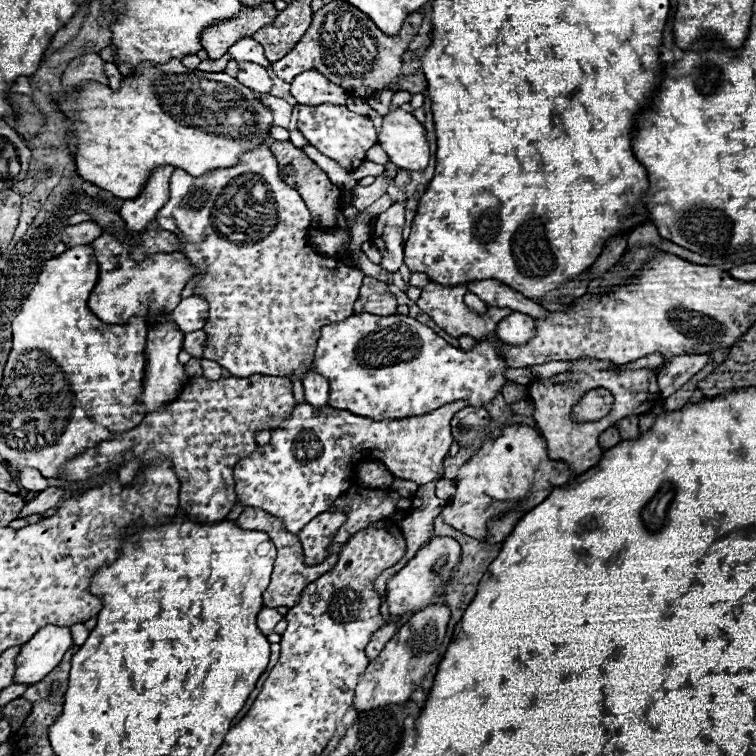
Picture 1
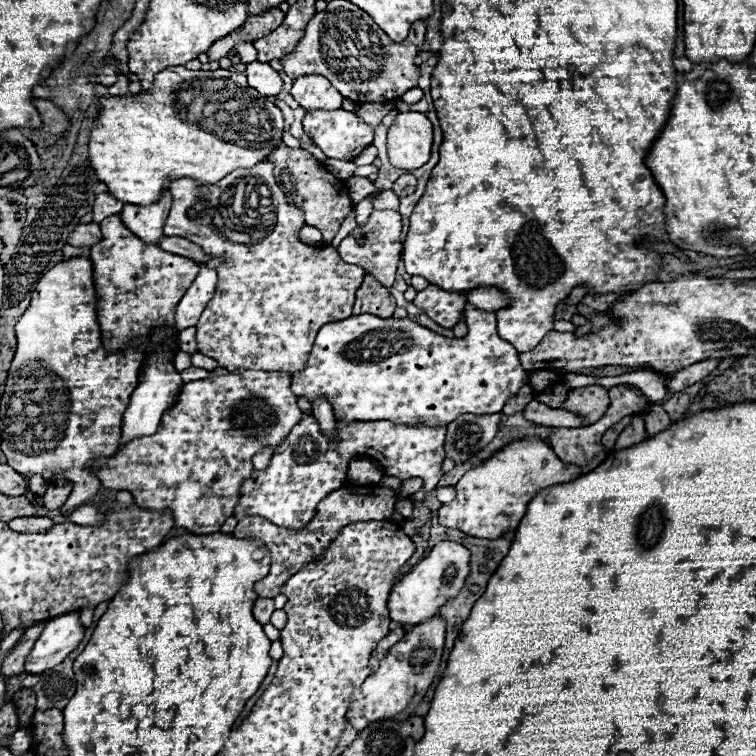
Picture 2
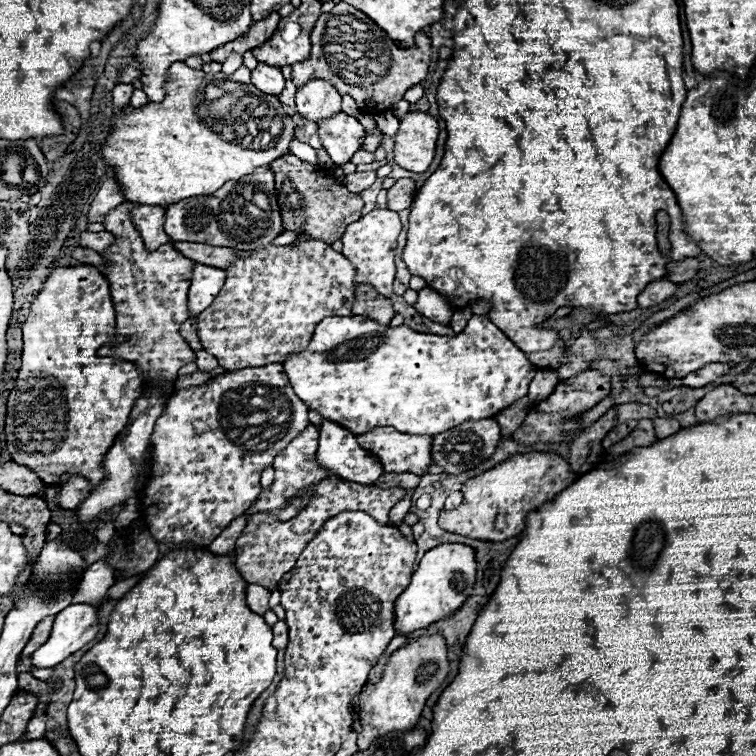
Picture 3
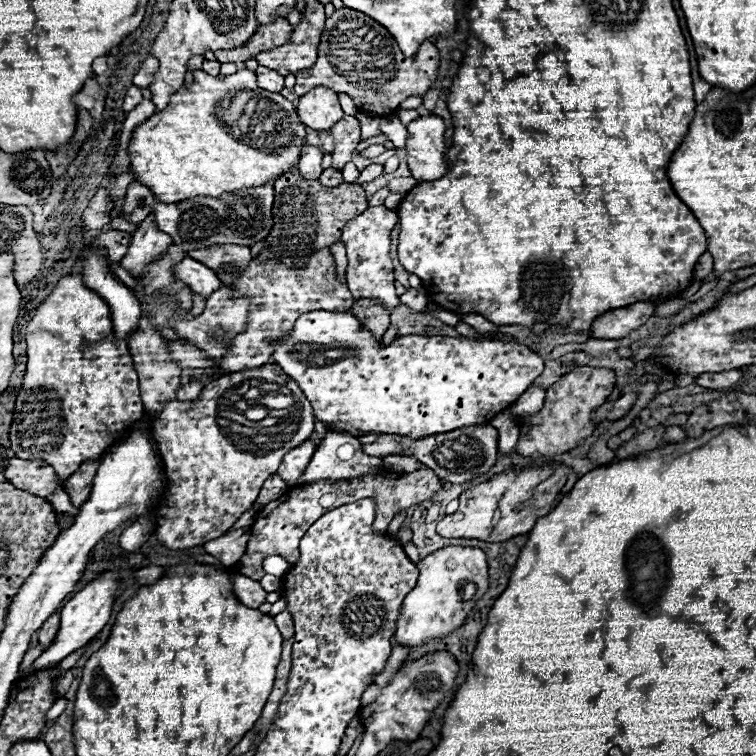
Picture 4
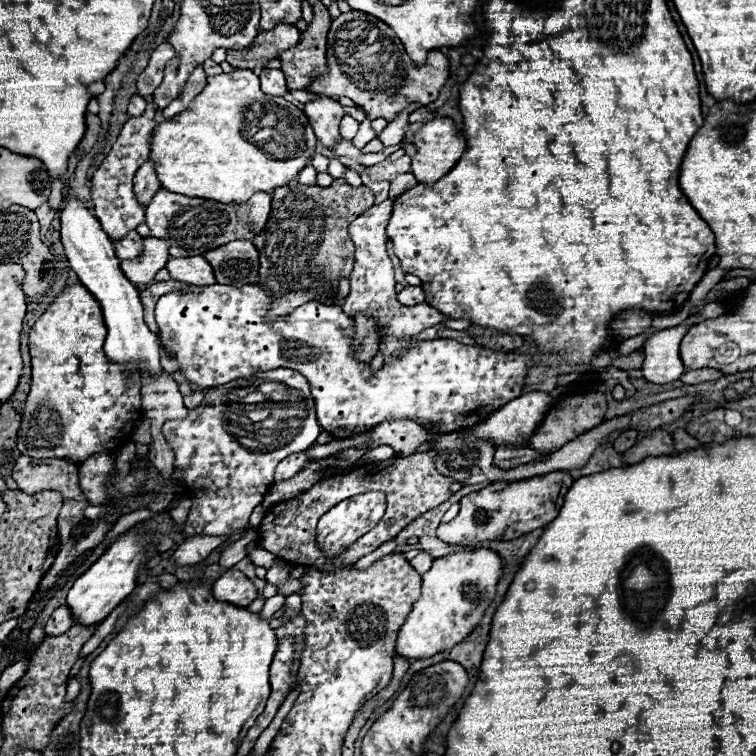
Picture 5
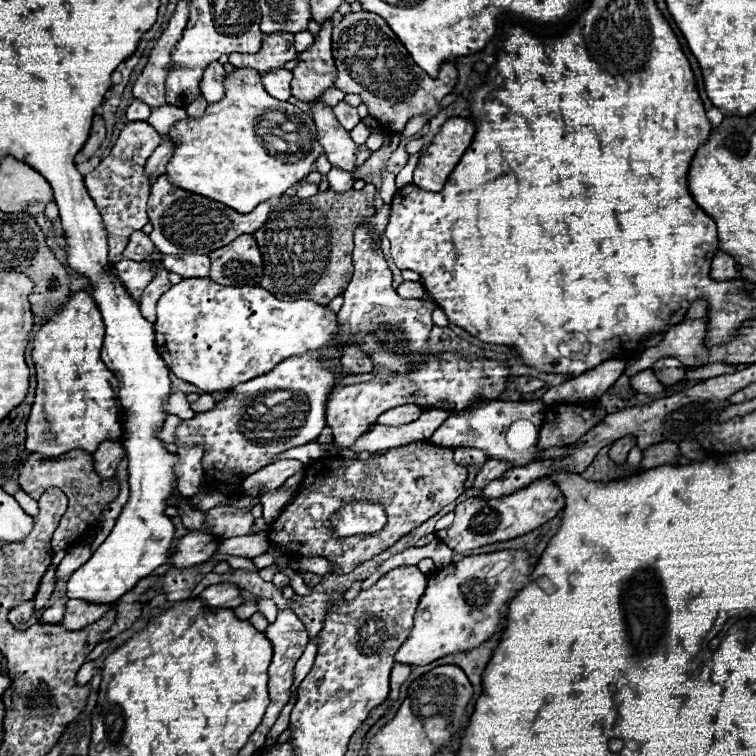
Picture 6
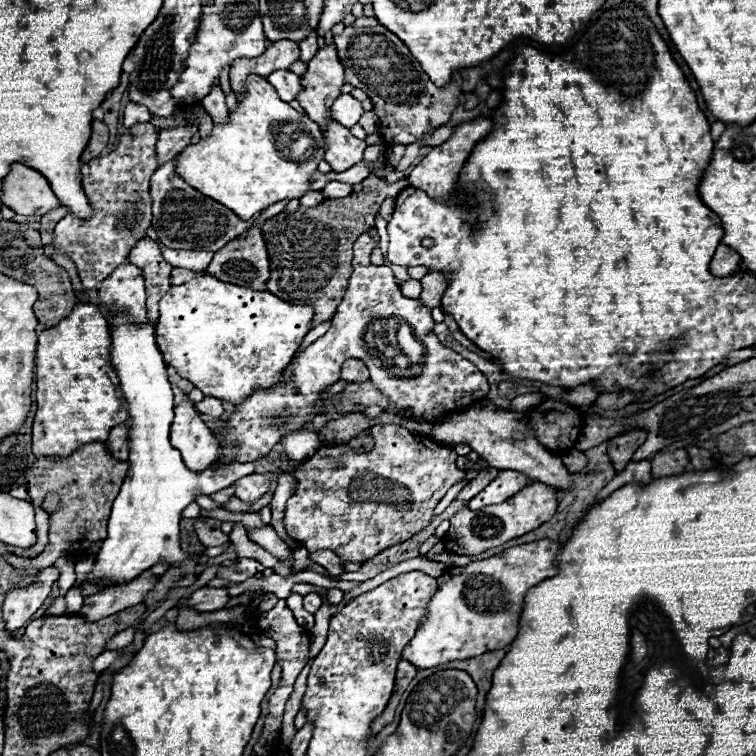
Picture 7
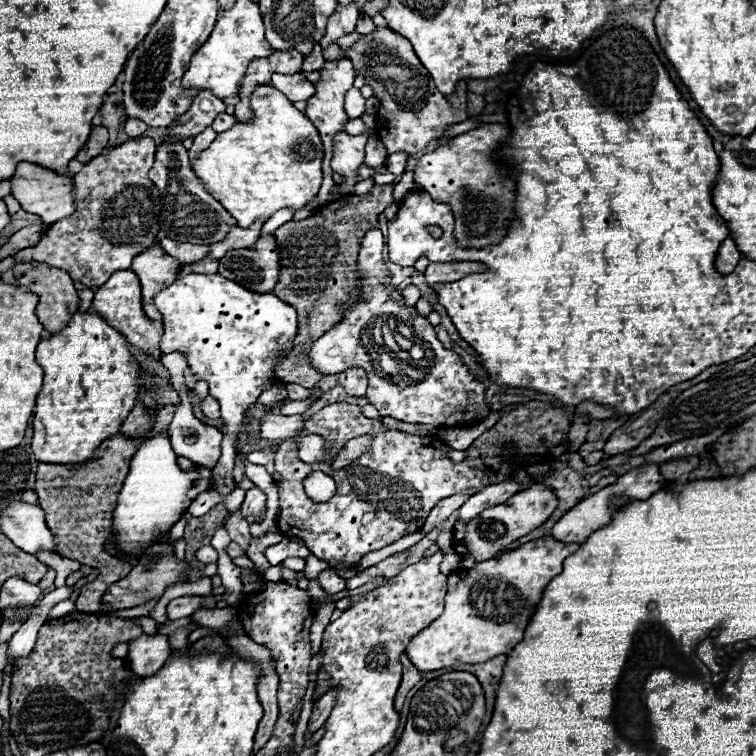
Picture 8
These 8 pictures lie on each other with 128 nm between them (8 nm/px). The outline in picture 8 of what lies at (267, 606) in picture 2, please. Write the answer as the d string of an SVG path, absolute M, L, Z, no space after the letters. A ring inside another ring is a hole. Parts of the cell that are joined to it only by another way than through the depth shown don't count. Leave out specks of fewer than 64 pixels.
M180 596L172 600L166 608L168 620L180 620L186 616L192 616L198 608L214 608L216 600L214 598L204 598L204 596Z

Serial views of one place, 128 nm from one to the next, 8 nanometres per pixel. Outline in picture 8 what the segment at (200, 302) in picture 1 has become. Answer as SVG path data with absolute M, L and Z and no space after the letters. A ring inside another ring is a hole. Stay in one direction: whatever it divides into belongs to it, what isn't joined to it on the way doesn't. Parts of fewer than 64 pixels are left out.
M162 238L160 246L176 260L180 260L182 264L190 264L196 262L200 258L204 258L208 254L208 246L204 244L188 244L188 242L176 242L170 238Z

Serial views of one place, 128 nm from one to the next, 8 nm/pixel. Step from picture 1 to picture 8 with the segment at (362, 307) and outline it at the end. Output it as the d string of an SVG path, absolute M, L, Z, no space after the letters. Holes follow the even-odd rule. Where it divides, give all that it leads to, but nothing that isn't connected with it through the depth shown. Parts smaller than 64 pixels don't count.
M350 368L346 372L338 374L338 384L350 394L350 396L364 396L366 394L366 386L368 386L368 378L366 372L360 368Z

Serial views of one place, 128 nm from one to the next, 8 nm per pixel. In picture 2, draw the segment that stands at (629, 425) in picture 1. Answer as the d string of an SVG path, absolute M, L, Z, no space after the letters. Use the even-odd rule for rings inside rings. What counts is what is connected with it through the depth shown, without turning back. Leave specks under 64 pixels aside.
M634 416L632 424L618 436L616 444L614 444L614 450L622 450L622 448L628 448L632 444L640 444L648 438L646 434L646 428L644 428L644 420L642 416Z

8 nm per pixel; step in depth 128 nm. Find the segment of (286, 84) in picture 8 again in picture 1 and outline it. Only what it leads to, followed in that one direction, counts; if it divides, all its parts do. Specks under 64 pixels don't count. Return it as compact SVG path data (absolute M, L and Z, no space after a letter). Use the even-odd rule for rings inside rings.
M240 62L238 64L240 72L238 72L238 80L252 88L254 92L260 92L260 94L268 94L270 88L272 88L272 78L268 76L266 68L260 66L260 64L254 64L254 62Z

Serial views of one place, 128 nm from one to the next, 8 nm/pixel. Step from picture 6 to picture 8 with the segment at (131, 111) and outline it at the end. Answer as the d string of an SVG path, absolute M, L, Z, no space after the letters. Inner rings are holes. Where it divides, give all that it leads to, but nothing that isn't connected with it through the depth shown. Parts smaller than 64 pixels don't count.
M126 120L126 124L124 124L124 130L126 130L126 134L130 136L130 138L136 138L136 136L142 136L144 132L146 132L146 124L142 122L142 120Z

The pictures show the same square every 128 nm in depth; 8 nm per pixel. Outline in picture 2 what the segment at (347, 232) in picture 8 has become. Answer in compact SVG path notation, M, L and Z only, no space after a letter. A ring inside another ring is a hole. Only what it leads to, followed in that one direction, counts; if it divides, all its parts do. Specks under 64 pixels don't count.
M282 144L272 152L272 156L268 156L268 162L274 162L276 182L290 200L290 204L300 208L304 212L306 224L318 228L324 236L324 242L330 244L336 232L340 230L344 218L354 212L354 202L348 196L346 184L334 178L328 170L324 170L324 166L306 150L294 150Z

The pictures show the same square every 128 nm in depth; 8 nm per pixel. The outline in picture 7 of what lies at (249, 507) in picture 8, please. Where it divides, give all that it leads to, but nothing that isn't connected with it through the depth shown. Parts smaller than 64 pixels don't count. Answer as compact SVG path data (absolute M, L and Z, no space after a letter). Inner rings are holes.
M250 474L236 482L236 496L246 504L254 504L266 492L268 492L268 476L266 474Z

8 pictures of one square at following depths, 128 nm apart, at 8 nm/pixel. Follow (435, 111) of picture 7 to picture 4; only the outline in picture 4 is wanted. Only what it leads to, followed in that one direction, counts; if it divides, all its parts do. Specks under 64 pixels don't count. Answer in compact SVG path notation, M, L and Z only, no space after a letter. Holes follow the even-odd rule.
M340 8L326 20L318 48L318 62L308 68L308 72L296 74L294 92L304 96L312 88L326 86L336 94L348 94L362 112L388 116L408 96L424 96L438 76L438 66L440 54L432 42L422 44L414 58L406 58L384 26L376 24L376 20L362 12Z

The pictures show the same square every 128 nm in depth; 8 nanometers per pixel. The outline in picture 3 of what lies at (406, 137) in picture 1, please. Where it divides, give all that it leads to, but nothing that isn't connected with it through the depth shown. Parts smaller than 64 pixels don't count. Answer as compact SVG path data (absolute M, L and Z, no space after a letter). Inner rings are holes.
M408 112L400 120L396 134L394 162L410 172L422 174L434 160L438 140L438 120L426 112Z

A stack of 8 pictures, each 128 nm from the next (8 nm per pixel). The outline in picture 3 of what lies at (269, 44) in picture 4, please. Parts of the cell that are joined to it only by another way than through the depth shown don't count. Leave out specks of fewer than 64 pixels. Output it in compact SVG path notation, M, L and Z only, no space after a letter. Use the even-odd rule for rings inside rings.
M274 12L270 16L266 16L264 20L258 20L252 24L252 28L240 38L234 40L232 44L224 44L224 48L216 48L216 52L210 52L214 62L224 62L230 54L244 54L248 50L254 50L256 46L264 44L266 40L272 38L272 34L276 32L280 22L280 16Z

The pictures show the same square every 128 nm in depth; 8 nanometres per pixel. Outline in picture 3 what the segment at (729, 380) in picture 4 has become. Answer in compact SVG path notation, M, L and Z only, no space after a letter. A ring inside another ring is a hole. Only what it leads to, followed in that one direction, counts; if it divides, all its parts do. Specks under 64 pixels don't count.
M716 362L716 364L708 364L708 366L704 366L704 368L700 368L700 370L692 372L692 374L688 374L688 376L684 376L682 382L684 382L684 386L702 388L706 386L706 384L710 384L728 373L730 369L731 366L729 364L718 364L718 362Z

